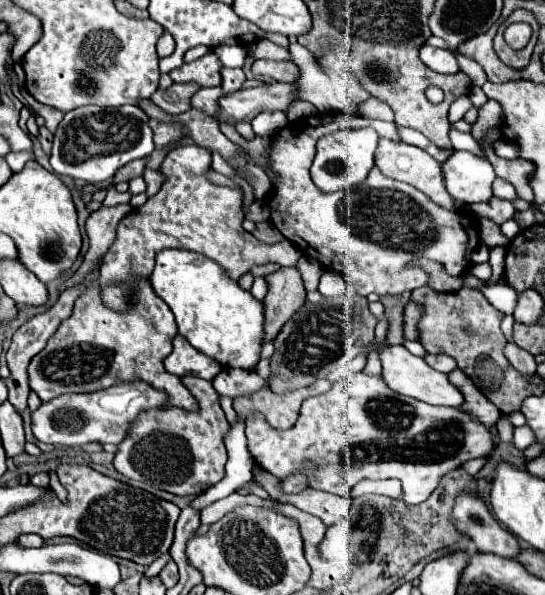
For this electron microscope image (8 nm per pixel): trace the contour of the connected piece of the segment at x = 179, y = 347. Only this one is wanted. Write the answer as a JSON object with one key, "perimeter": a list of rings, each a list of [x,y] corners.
{"perimeter":[[[176,336],[172,344],[174,344],[174,350],[164,360],[164,366],[168,372],[172,372],[176,376],[194,374],[196,378],[204,378],[204,380],[212,380],[218,372],[222,372],[222,366],[214,358],[202,356],[182,336]]]}

